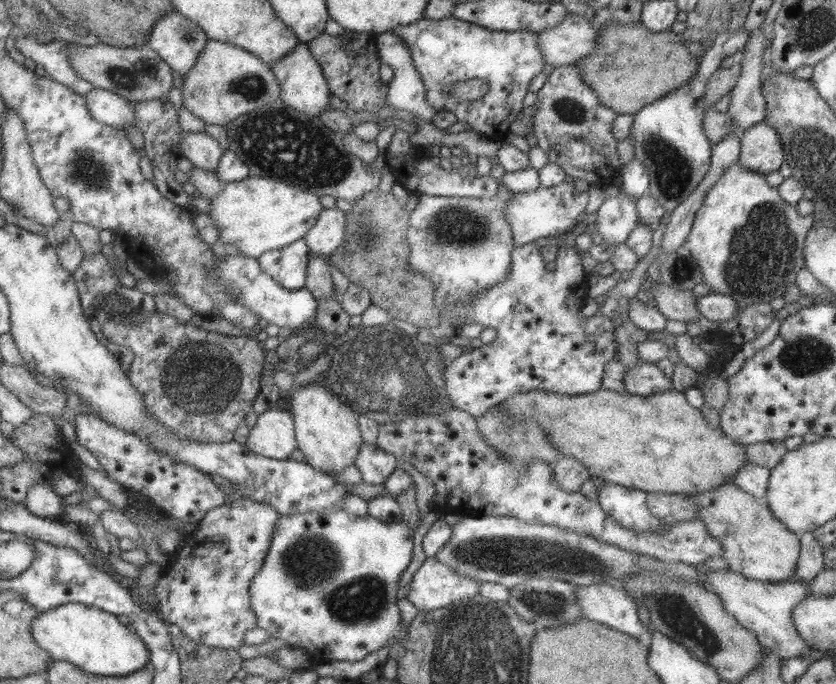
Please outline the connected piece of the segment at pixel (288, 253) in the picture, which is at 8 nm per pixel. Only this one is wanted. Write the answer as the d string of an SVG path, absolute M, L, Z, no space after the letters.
M299 239L283 248L268 250L256 259L263 273L273 281L287 290L297 290L304 287L309 252L305 241Z

